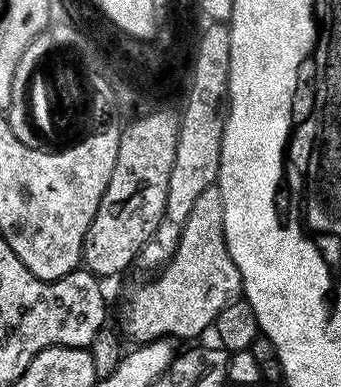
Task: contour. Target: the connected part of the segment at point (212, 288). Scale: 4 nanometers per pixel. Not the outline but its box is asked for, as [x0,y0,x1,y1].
[118,185,242,344]

